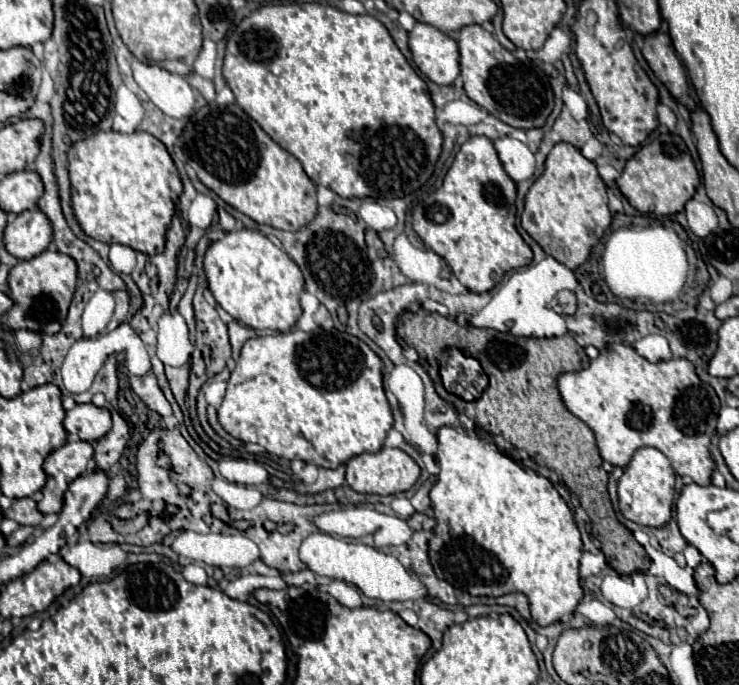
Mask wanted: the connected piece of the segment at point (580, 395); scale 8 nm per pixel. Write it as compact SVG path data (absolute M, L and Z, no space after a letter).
M614 343L586 369L562 373L558 389L568 411L594 431L604 461L626 467L638 447L654 447L670 459L678 475L688 475L698 485L710 483L714 461L708 445L716 431L720 401L714 389L698 379L690 361L650 363L632 345Z

